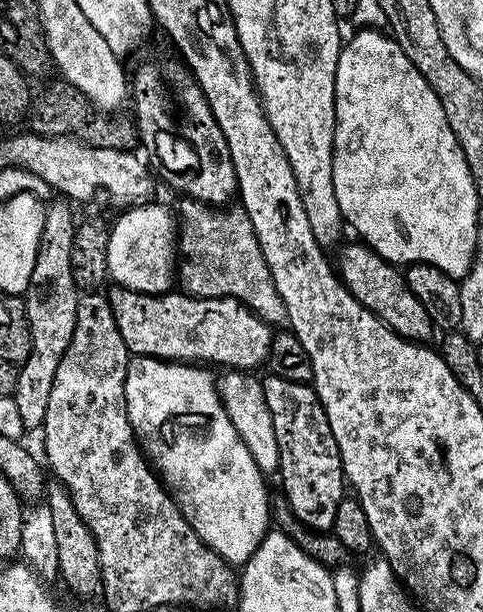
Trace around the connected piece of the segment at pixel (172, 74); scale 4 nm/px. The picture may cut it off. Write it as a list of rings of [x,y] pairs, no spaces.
[[[183,60],[176,61],[144,61],[136,69],[136,74],[130,77],[130,101],[136,104],[134,120],[141,142],[152,145],[152,157],[160,168],[159,180],[172,189],[184,193],[185,198],[193,201],[203,201],[213,207],[224,207],[228,201],[237,196],[234,163],[230,159],[230,147],[226,147],[226,139],[214,119],[208,106],[208,100],[200,89],[200,84],[192,75],[192,70]]]

